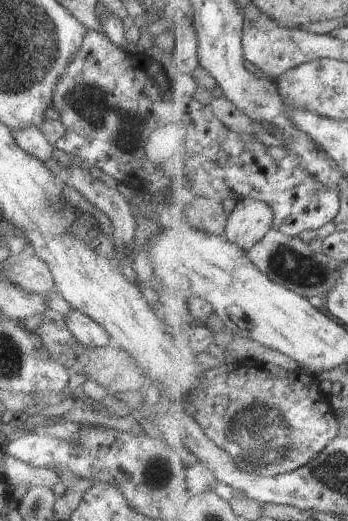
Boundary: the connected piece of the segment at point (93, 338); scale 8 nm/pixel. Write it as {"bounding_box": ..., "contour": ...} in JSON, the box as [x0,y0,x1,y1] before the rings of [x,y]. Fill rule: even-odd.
{"bounding_box":[65,310,109,347],"contour":[[[70,310],[65,316],[65,323],[74,338],[89,347],[103,347],[109,344],[108,333],[88,316]]]}

